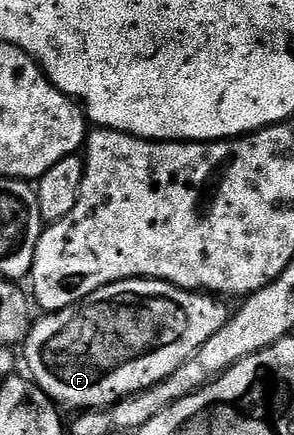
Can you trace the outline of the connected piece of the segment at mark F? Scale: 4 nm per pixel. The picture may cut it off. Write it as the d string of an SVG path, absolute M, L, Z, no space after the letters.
M124 278L85 300L64 310L47 312L43 319L32 325L21 354L27 357L30 377L36 386L60 407L72 406L72 411L86 412L110 408L122 398L139 394L165 380L185 360L199 351L201 344L226 324L229 310L218 297L206 292L192 292L175 286L172 282L158 282L155 278Z

